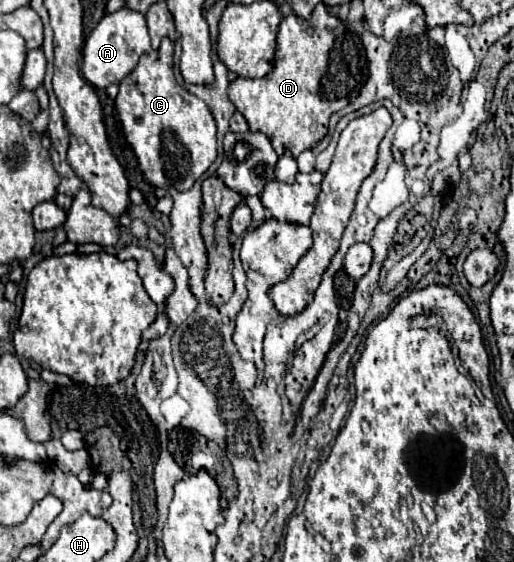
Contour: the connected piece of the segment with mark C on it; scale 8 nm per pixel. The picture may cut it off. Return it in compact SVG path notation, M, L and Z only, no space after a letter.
M169 38L161 40L159 50L151 50L151 52L143 54L139 58L137 66L133 68L133 72L119 82L115 110L117 110L119 122L123 126L125 138L137 156L143 176L155 188L173 186L179 192L185 192L195 184L195 180L217 158L217 154L215 154L215 132L217 132L215 118L205 102L201 104L201 100L197 96L193 96L189 90L185 90L183 86L177 84L175 76L173 76L173 42Z

